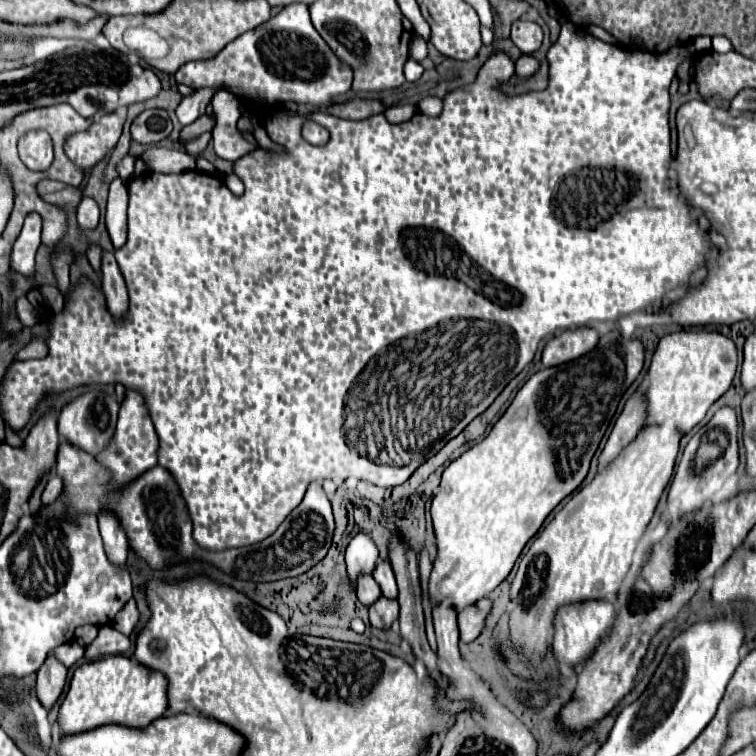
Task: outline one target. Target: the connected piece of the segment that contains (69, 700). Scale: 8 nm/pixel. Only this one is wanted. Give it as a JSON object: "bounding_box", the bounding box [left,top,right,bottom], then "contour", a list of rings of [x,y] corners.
{"bounding_box":[60,655,168,733],"contour":[[[106,655],[98,661],[80,665],[70,681],[68,693],[60,705],[60,731],[80,733],[106,723],[144,727],[162,717],[168,709],[168,677],[156,669],[144,667],[126,655]]]}

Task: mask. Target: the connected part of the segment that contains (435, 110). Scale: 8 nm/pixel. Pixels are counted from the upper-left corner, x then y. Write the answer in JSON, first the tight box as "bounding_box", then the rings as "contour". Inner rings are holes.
{"bounding_box":[418,97,442,117],"contour":[[[426,97],[418,103],[418,109],[428,117],[438,117],[442,113],[442,101],[438,97]]]}

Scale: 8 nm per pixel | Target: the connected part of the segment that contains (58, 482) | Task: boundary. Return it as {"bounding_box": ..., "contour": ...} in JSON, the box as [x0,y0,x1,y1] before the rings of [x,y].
{"bounding_box":[42,475,62,503],"contour":[[[52,475],[46,489],[44,489],[44,493],[42,493],[42,503],[44,501],[54,501],[60,495],[60,491],[62,491],[62,477]]]}

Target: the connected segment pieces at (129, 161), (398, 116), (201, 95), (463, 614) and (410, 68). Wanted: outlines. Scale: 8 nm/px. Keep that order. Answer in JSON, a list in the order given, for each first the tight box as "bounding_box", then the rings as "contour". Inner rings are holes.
[{"bounding_box":[118,155,134,181],"contour":[[[126,155],[126,157],[120,161],[120,165],[118,165],[118,173],[120,173],[120,177],[122,177],[124,181],[130,180],[130,177],[134,175],[134,157]]]},{"bounding_box":[384,105,416,125],"contour":[[[396,105],[392,109],[387,109],[384,115],[392,125],[396,125],[396,123],[404,123],[404,121],[412,119],[414,113],[416,113],[416,107],[414,105]]]},{"bounding_box":[176,89,214,125],"contour":[[[198,89],[198,91],[194,91],[194,95],[184,97],[182,103],[176,109],[178,121],[182,125],[190,125],[198,117],[202,117],[206,107],[208,107],[208,103],[210,103],[210,99],[212,99],[212,95],[214,95],[214,89]]]},{"bounding_box":[458,599,492,643],"contour":[[[482,599],[470,609],[464,609],[458,613],[458,625],[460,625],[460,641],[472,643],[484,629],[486,617],[492,611],[492,599]]]},{"bounding_box":[404,61,424,81],"contour":[[[408,61],[406,65],[404,65],[406,69],[404,69],[404,75],[406,75],[406,81],[418,81],[420,77],[422,77],[422,73],[424,73],[424,67],[420,65],[420,63],[416,63],[416,61]]]}]

